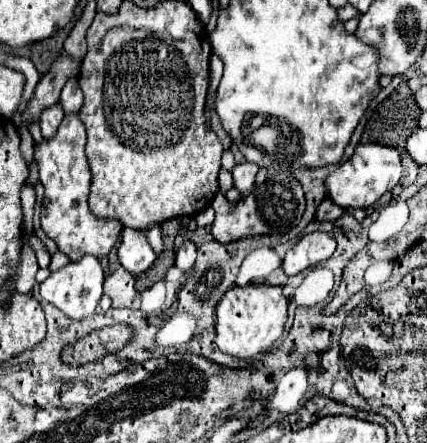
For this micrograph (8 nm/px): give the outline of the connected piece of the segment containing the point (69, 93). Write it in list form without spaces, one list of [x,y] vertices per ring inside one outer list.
[[[69,77],[63,91],[61,91],[61,107],[63,107],[63,113],[69,115],[69,113],[79,113],[81,107],[83,107],[83,93],[79,89],[79,83],[77,83],[77,77]]]

